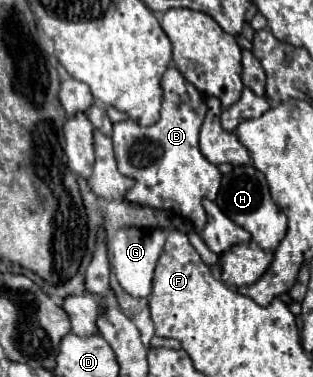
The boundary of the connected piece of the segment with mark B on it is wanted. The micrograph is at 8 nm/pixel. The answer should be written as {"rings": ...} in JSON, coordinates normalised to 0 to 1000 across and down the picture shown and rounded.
{"rings":[[[540,175],[521,196],[514,233],[527,244],[527,265],[502,329],[470,340],[431,329],[425,318],[361,329],[355,371],[374,446],[393,467],[431,477],[431,493],[399,515],[399,531],[495,557],[546,557],[610,589],[623,615],[642,615],[661,589],[642,536],[649,525],[687,531],[706,488],[706,456],[642,408],[629,371],[661,276],[649,249],[629,244],[617,223],[597,223],[578,191],[553,175]]]}

